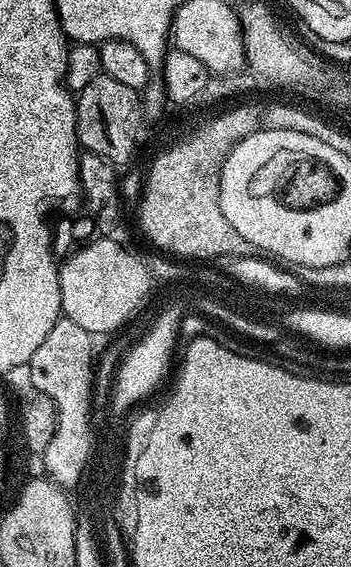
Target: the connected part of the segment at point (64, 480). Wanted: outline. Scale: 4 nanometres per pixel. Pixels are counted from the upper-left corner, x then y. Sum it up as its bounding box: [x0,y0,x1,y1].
[29,316,95,488]

